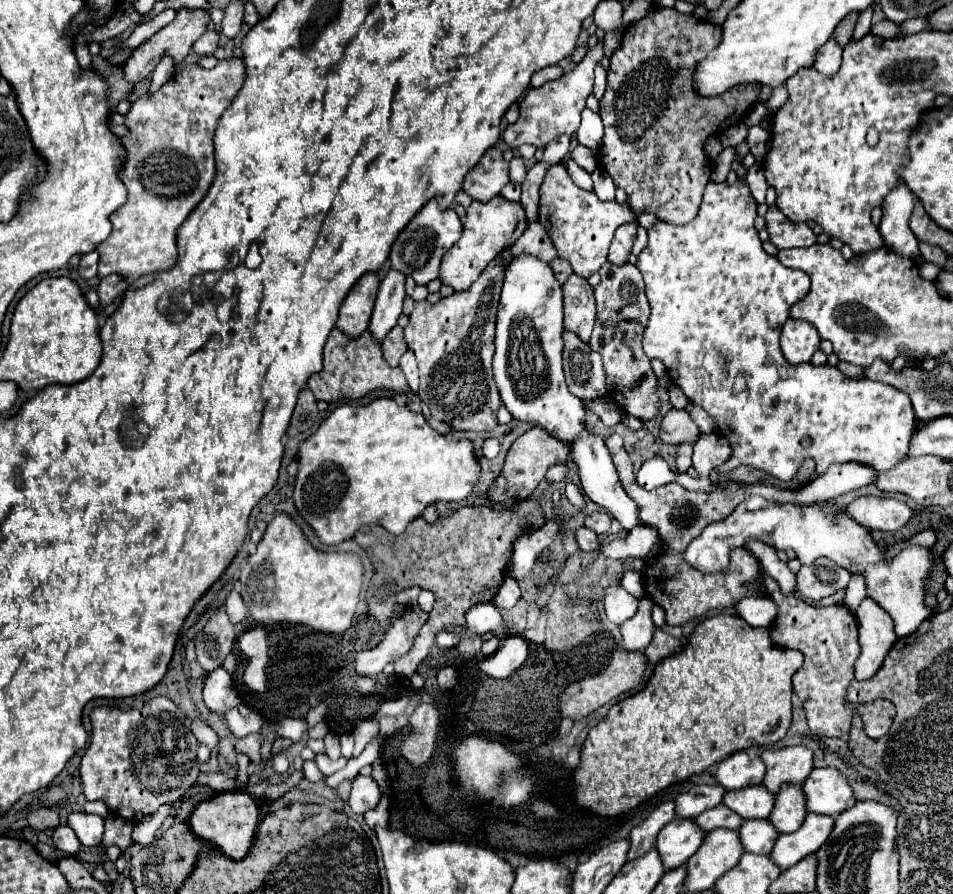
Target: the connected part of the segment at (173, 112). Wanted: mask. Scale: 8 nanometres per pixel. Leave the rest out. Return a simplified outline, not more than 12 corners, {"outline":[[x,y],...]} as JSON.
{"outline":[[239,58],[185,64],[121,138],[127,204],[99,278],[173,268],[213,178]]}

